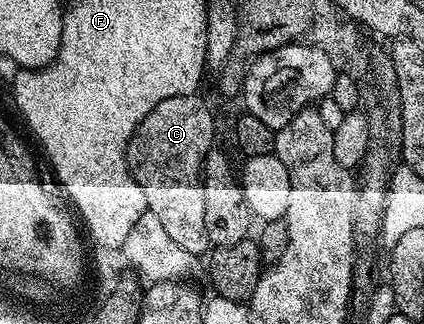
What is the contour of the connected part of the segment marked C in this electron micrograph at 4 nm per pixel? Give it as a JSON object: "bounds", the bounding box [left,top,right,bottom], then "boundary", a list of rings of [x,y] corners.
{"bounds":[126,94,216,257],"boundary":[[[192,94],[168,97],[168,101],[160,101],[160,105],[156,105],[156,109],[152,109],[152,113],[148,113],[148,117],[144,117],[144,121],[140,121],[140,125],[134,130],[134,136],[126,147],[126,166],[140,185],[140,189],[144,189],[148,210],[160,217],[164,229],[168,231],[172,240],[188,253],[202,257],[212,247],[208,229],[204,229],[202,162],[210,152],[210,148],[215,146],[216,139],[214,139],[214,115],[206,108],[205,101],[198,98],[197,94]]]}

